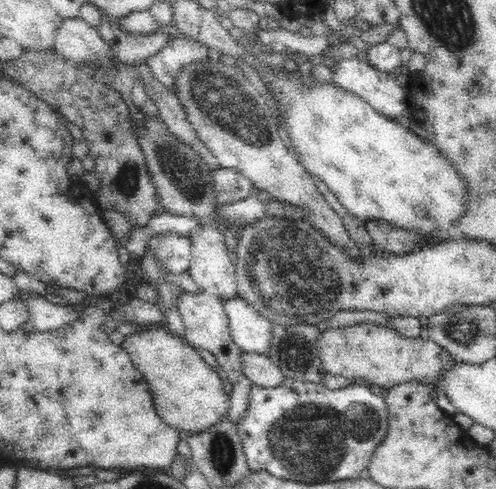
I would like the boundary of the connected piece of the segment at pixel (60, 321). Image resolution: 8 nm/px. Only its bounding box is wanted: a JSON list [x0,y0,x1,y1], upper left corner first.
[24,298,80,331]

